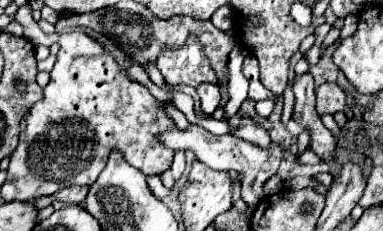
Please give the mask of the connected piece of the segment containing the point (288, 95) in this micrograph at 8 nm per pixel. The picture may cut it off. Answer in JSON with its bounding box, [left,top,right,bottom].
[281,87,294,124]

